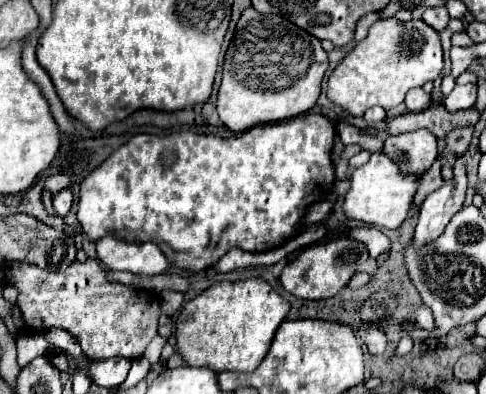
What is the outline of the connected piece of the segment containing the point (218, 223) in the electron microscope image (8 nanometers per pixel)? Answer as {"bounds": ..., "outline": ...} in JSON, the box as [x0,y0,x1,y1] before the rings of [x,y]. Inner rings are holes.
{"bounds":[77,114,335,274],"outline":[[[305,114],[287,122],[253,126],[235,138],[195,134],[195,146],[193,132],[189,130],[165,136],[135,134],[81,182],[77,218],[91,240],[107,234],[131,242],[151,240],[171,260],[171,266],[197,274],[217,264],[233,246],[245,252],[267,252],[293,238],[309,206],[325,200],[333,188],[333,138],[335,126],[323,114]],[[169,148],[177,152],[177,162],[163,168],[161,154]]]}

